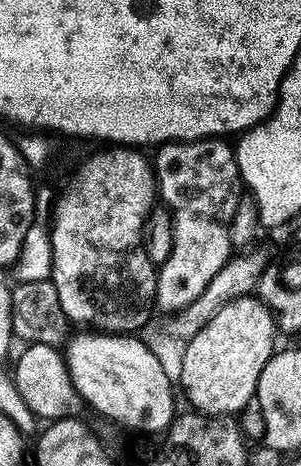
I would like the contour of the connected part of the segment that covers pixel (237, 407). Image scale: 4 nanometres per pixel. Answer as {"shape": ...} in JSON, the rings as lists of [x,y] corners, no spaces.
{"shape":[[[251,294],[249,296],[241,296],[238,300],[233,300],[224,305],[210,321],[205,324],[200,330],[200,334],[196,334],[196,338],[192,338],[192,342],[188,342],[188,346],[184,350],[184,358],[182,359],[182,369],[177,379],[180,384],[180,392],[186,395],[186,400],[191,409],[195,412],[202,412],[206,416],[230,416],[231,414],[238,414],[243,408],[247,407],[255,399],[255,392],[257,390],[257,383],[260,381],[260,372],[263,370],[265,363],[268,362],[271,355],[276,351],[276,344],[274,344],[274,336],[276,337],[276,329],[274,326],[274,315],[268,311],[266,305],[258,299],[257,295]]]}

